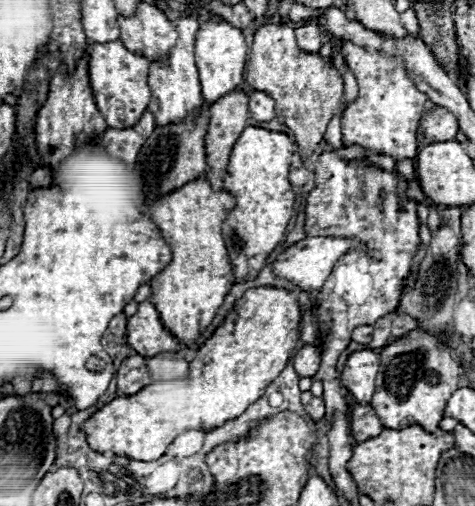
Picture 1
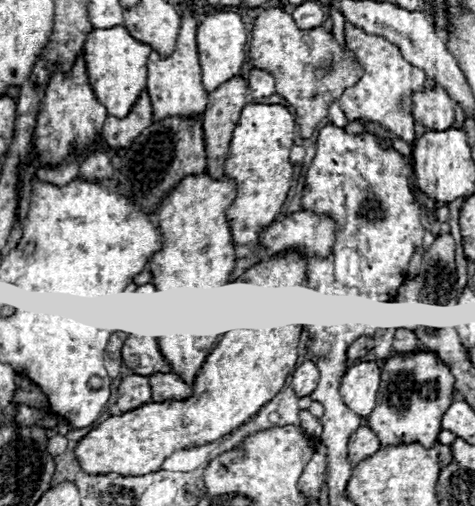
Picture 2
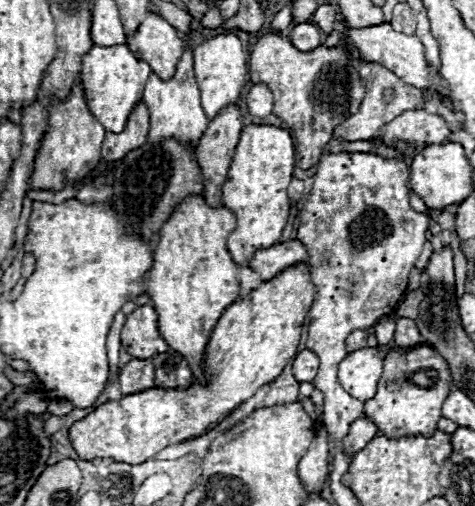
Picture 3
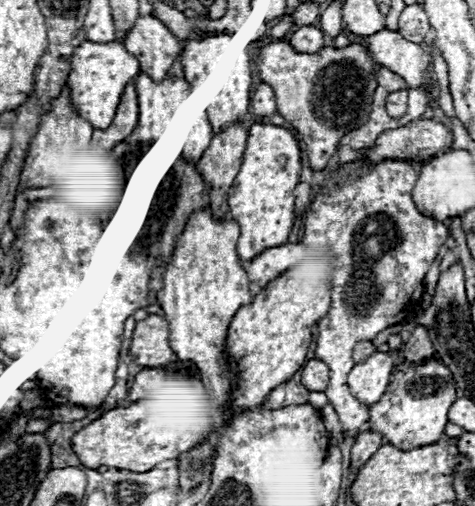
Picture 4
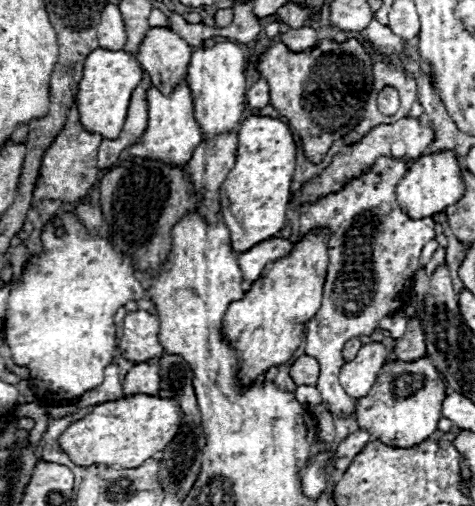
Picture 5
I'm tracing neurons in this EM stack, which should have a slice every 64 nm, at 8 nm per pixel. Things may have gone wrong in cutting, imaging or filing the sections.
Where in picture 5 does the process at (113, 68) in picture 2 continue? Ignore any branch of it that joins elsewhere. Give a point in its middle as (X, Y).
(110, 77)

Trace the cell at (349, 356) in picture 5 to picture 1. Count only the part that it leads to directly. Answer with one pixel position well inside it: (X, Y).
(363, 334)

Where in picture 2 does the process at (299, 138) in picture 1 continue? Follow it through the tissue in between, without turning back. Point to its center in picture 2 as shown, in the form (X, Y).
(311, 71)

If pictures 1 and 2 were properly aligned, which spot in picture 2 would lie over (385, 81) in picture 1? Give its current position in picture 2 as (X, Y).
(386, 58)

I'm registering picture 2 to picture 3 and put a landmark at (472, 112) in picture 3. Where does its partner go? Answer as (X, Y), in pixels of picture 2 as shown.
(473, 93)

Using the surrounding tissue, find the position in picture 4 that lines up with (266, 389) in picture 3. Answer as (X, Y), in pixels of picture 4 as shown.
(278, 397)

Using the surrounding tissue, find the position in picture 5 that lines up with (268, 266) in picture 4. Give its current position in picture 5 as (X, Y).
(261, 261)

